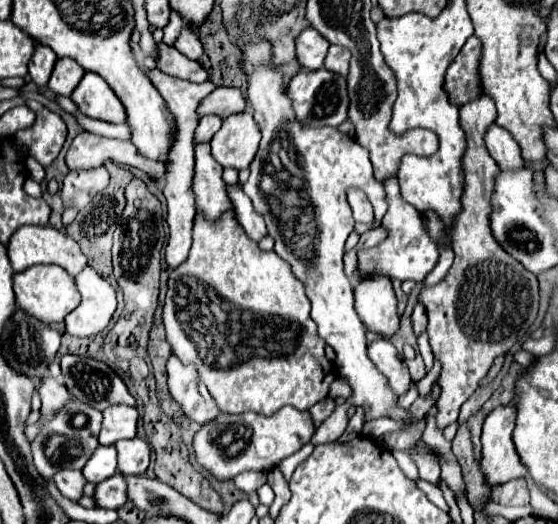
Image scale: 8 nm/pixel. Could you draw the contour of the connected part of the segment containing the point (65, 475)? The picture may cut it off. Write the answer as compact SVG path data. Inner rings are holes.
M64 469L60 473L56 473L52 477L52 481L56 483L58 491L68 497L70 501L80 501L80 497L84 495L84 485L86 485L86 479L82 475L82 471L70 471L70 469Z

